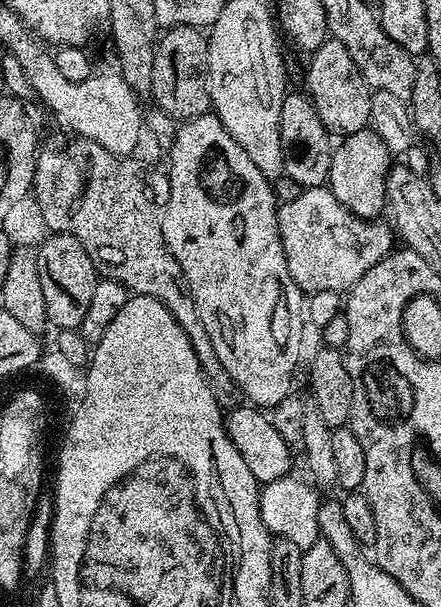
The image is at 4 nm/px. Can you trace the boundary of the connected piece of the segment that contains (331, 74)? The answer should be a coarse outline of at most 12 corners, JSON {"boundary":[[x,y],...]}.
{"boundary":[[329,38],[307,85],[332,137],[371,122],[372,87],[345,42]]}

